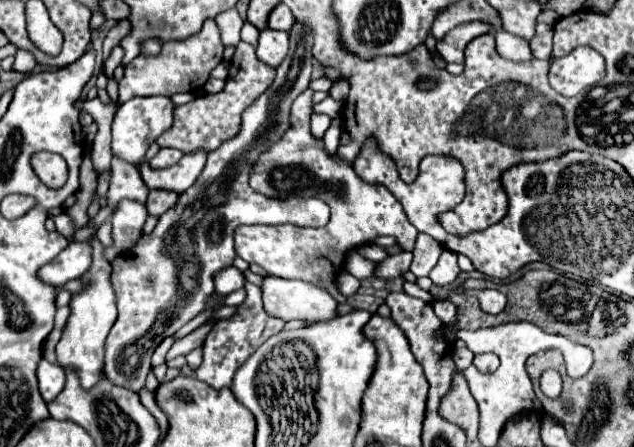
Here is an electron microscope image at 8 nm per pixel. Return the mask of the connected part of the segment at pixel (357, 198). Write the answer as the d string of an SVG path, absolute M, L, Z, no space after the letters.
M307 87L293 101L289 113L289 129L285 131L281 141L273 143L253 163L249 185L257 193L277 199L283 199L283 193L321 197L331 207L331 219L325 227L319 229L305 229L295 225L241 225L235 229L235 251L241 259L245 259L247 263L257 263L269 275L313 281L339 303L345 303L345 297L337 291L335 285L335 269L341 269L345 261L343 257L351 247L365 243L371 237L389 235L395 237L397 245L404 251L412 252L414 248L406 248L406 241L414 241L415 244L419 231L407 221L403 207L389 189L383 189L383 185L367 185L359 181L351 165L339 161L337 155L329 157L325 153L323 141L311 137L311 97L313 89Z

